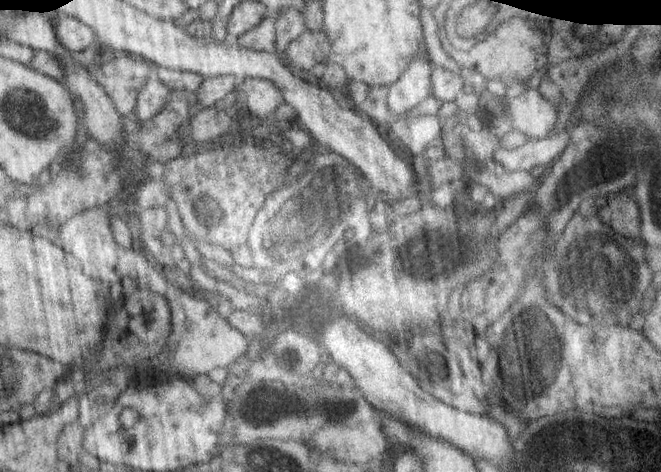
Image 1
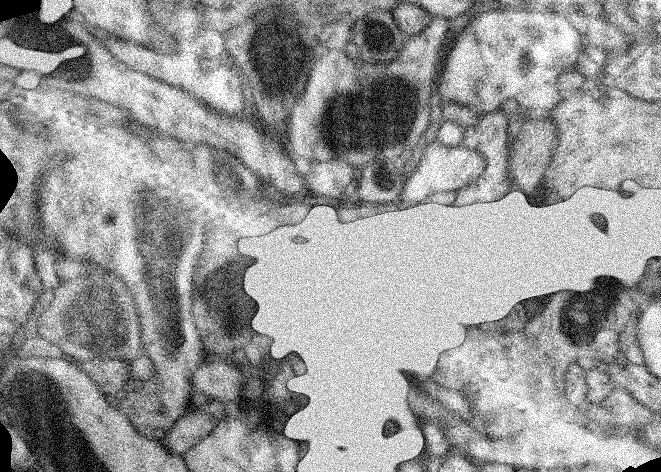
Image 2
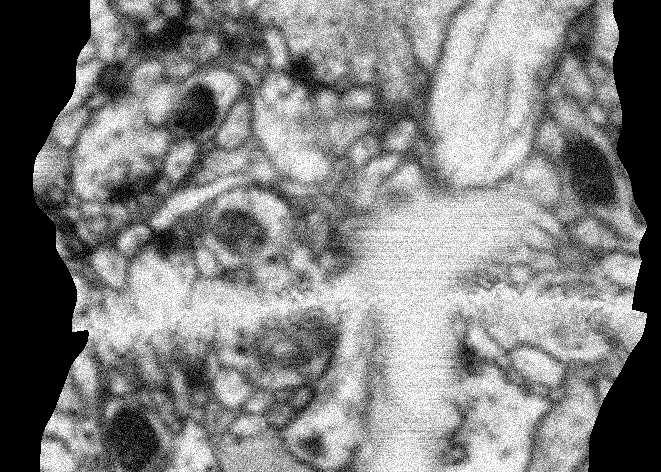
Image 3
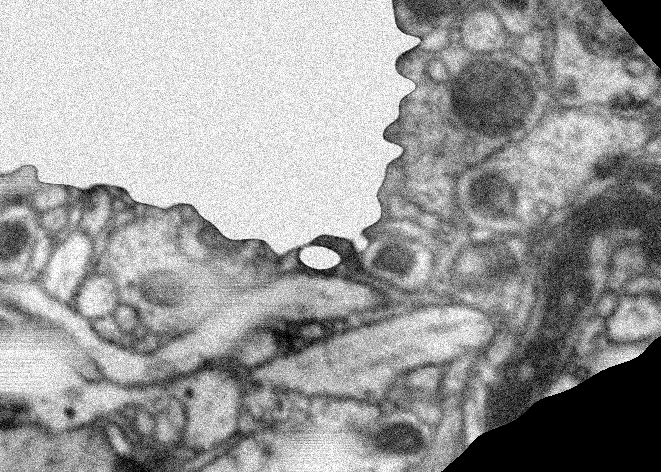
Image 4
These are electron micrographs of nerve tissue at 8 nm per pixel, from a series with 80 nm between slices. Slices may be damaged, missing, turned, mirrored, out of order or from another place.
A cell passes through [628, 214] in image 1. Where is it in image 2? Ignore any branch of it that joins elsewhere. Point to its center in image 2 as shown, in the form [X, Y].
[108, 373]

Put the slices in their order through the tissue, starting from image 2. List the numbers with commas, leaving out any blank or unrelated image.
2, 1, 4, 3

